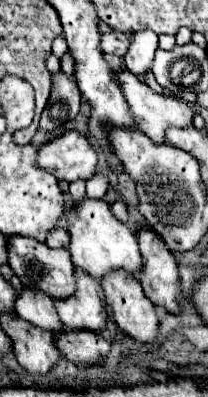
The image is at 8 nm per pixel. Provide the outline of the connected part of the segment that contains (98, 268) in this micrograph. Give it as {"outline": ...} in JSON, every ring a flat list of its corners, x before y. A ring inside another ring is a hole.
{"outline":[[83,199,77,207,67,215,67,231,71,235,71,261,77,269,85,271,95,279,103,279,111,271,125,271,129,275,139,275,143,267,143,257,137,247,137,237,133,231,117,221,109,209,109,205,101,199]]}

